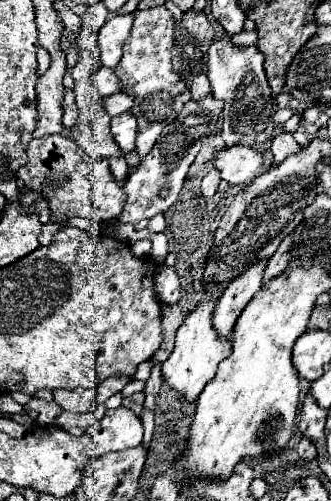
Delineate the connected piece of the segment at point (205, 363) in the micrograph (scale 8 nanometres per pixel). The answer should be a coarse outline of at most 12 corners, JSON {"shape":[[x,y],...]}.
{"shape":[[217,295],[187,315],[165,385],[193,403],[231,353],[211,327]]}

